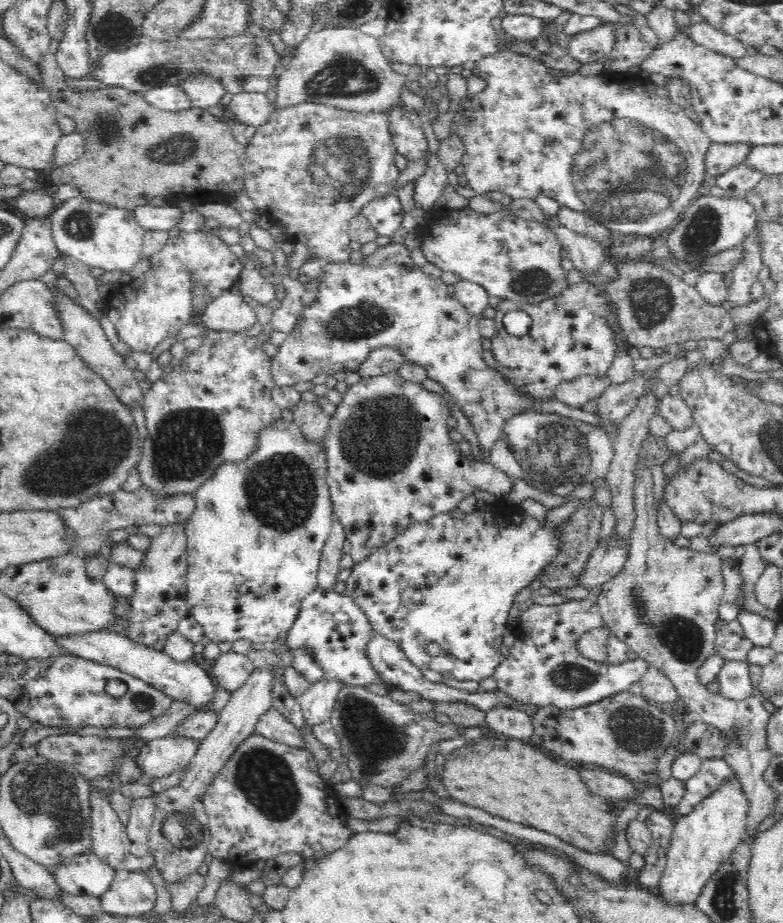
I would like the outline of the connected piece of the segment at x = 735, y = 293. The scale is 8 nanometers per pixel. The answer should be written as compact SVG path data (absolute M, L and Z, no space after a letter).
M753 232L750 234L742 245L748 249L746 258L742 260L741 264L733 271L732 283L727 286L727 304L733 310L738 308L746 308L752 302L755 302L754 295L752 295L752 284L758 280L763 260L759 253L758 243L754 240Z

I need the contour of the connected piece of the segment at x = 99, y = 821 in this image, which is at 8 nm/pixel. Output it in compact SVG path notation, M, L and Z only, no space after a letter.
M115 764L111 771L106 771L103 775L98 775L96 778L89 779L89 803L91 804L91 821L92 821L92 839L94 839L94 848L98 855L104 857L108 863L114 865L116 870L140 868L144 864L144 860L139 860L131 852L131 842L127 835L127 827L121 823L119 816L110 796L119 790L122 782L122 767Z

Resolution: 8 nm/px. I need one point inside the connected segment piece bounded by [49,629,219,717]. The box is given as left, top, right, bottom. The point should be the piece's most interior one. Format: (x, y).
(188, 682)

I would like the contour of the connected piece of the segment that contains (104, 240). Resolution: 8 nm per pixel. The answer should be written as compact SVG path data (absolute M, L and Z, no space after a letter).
M82 195L62 202L50 214L54 240L60 252L66 252L88 264L92 269L130 274L140 260L143 232L131 216L130 209L116 208Z

